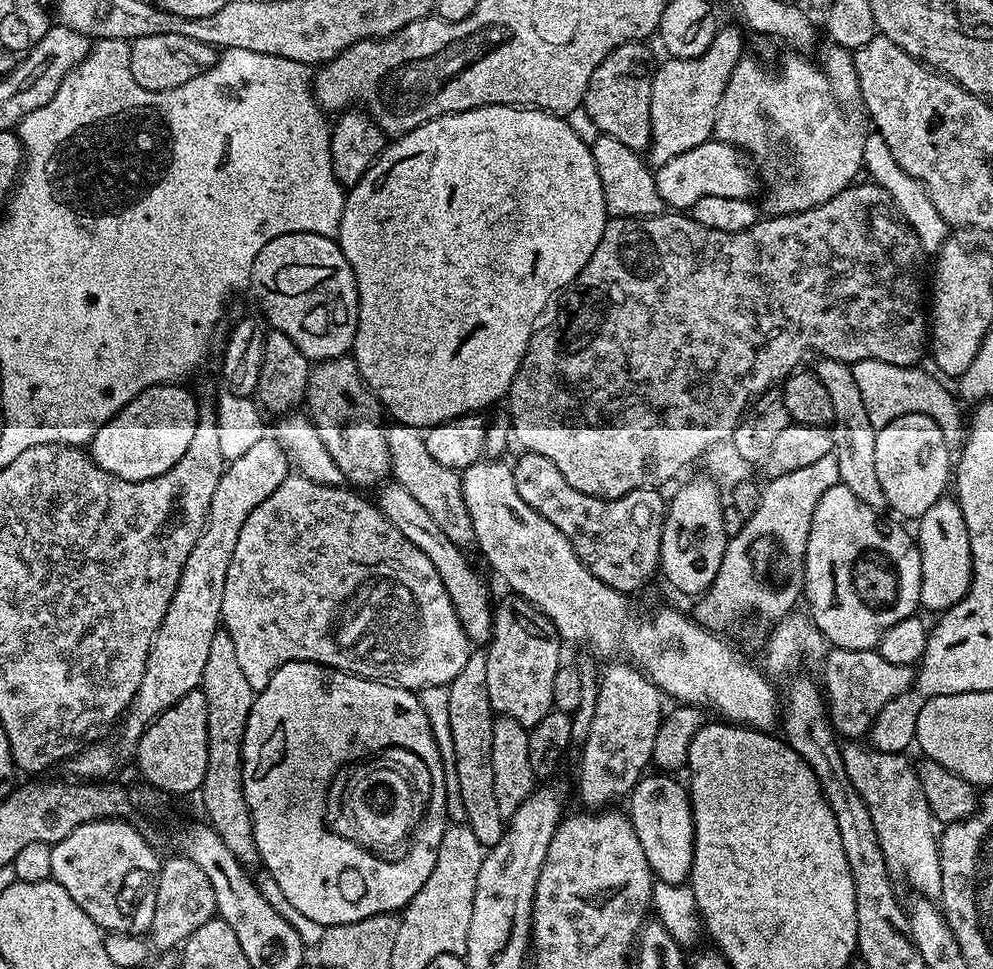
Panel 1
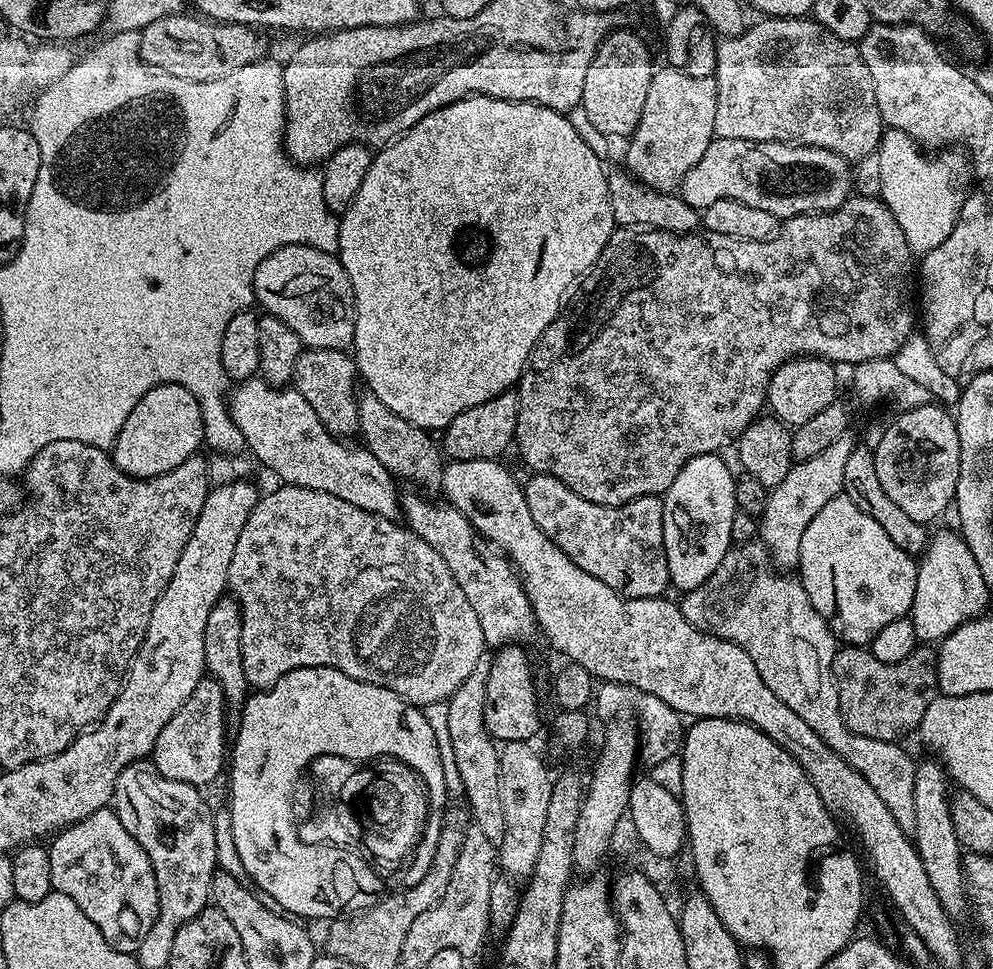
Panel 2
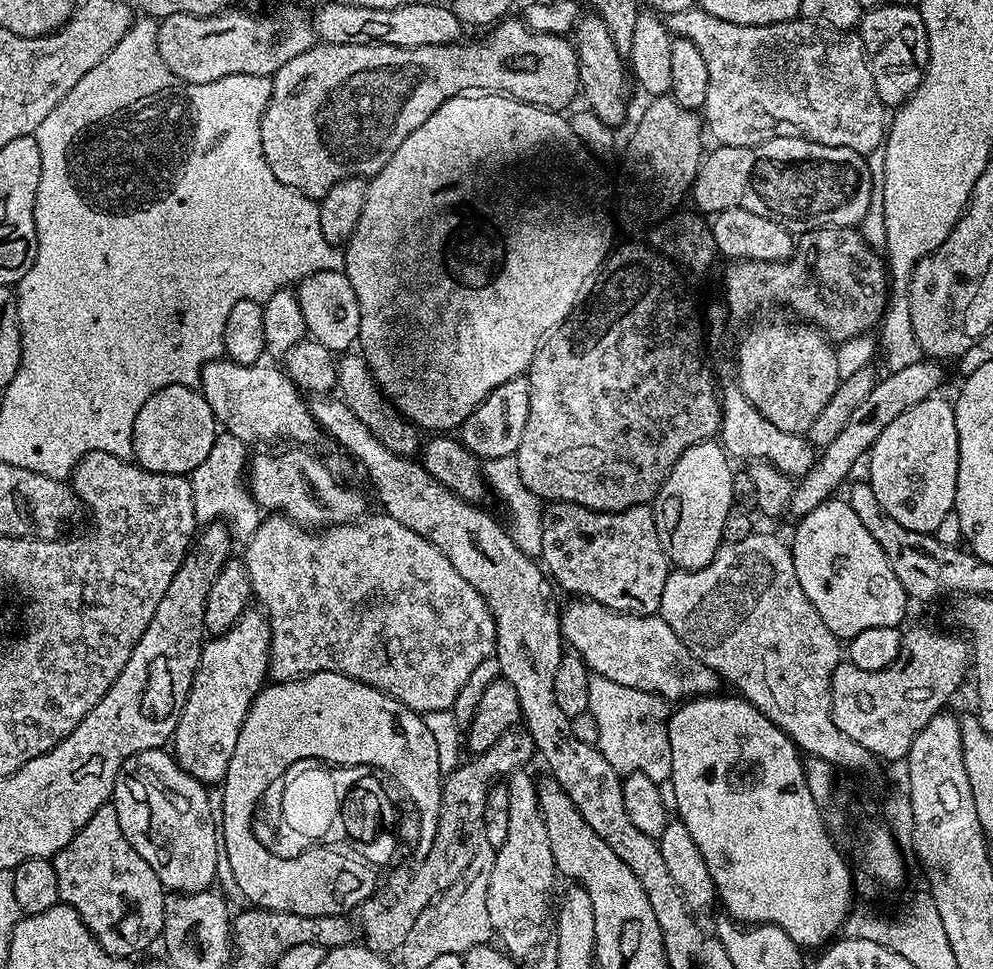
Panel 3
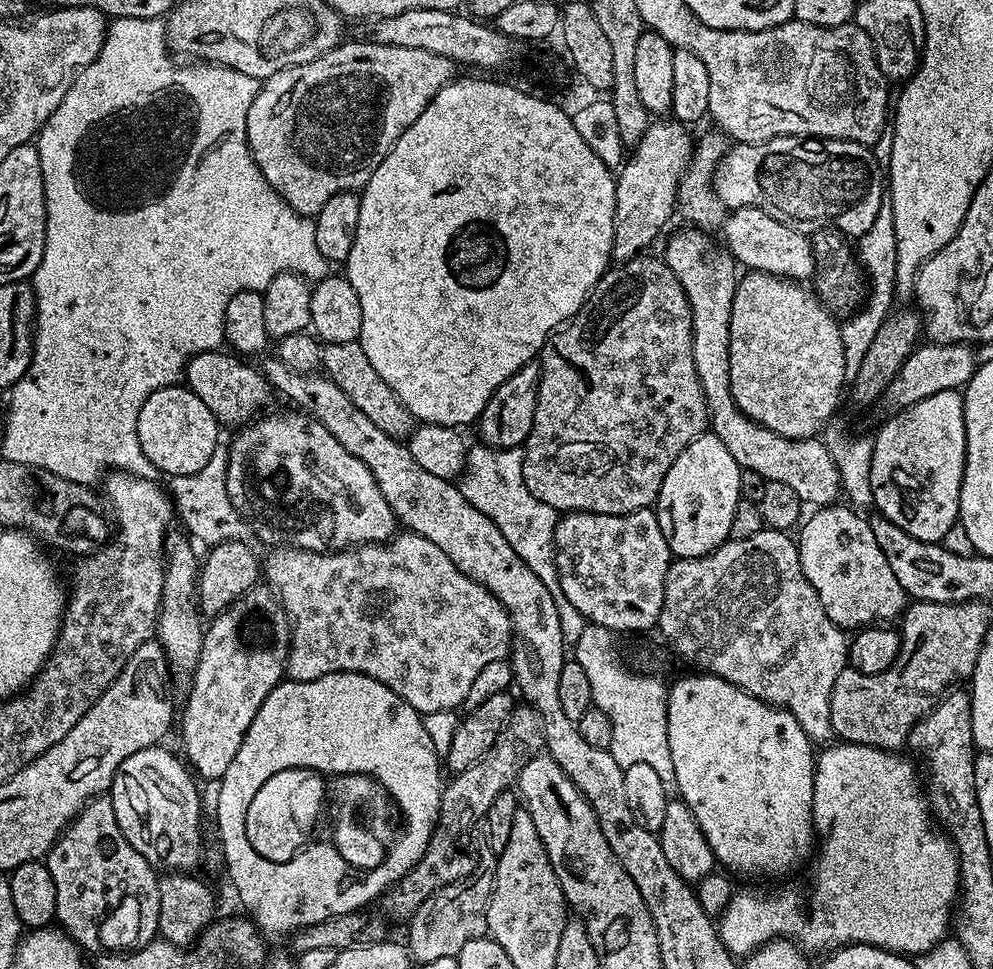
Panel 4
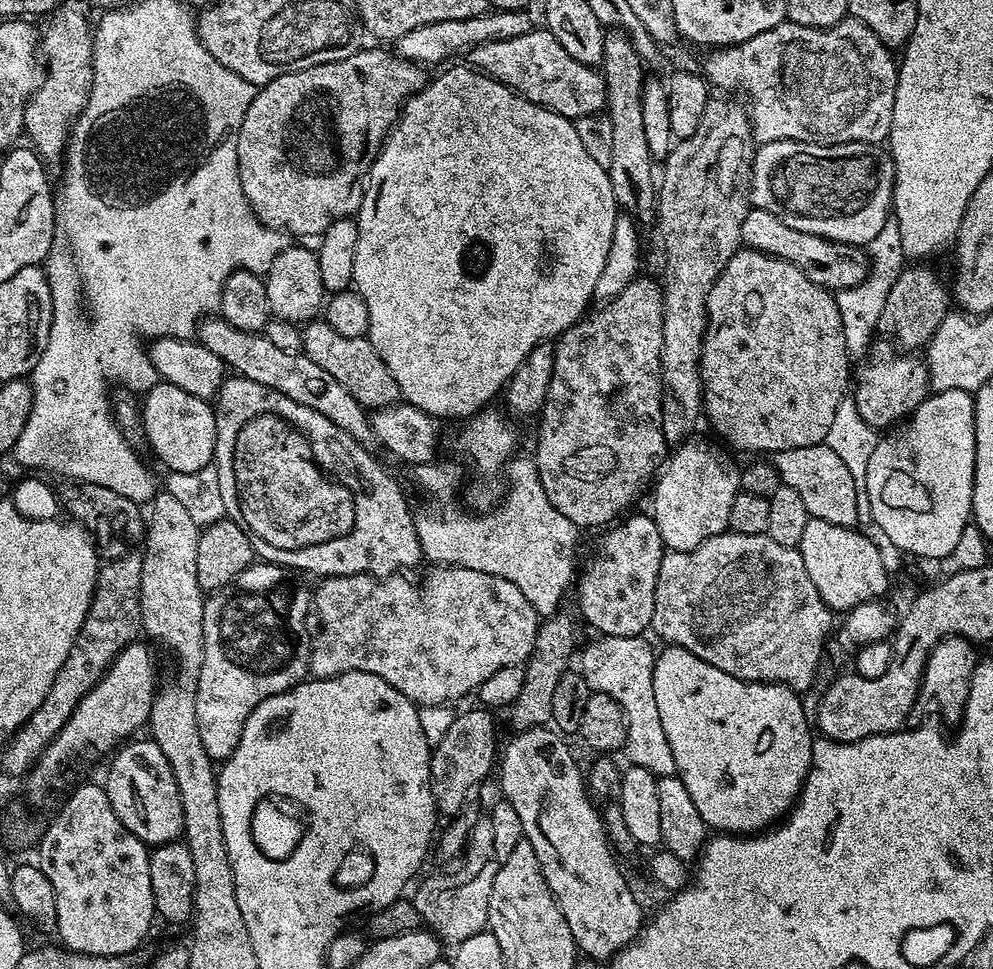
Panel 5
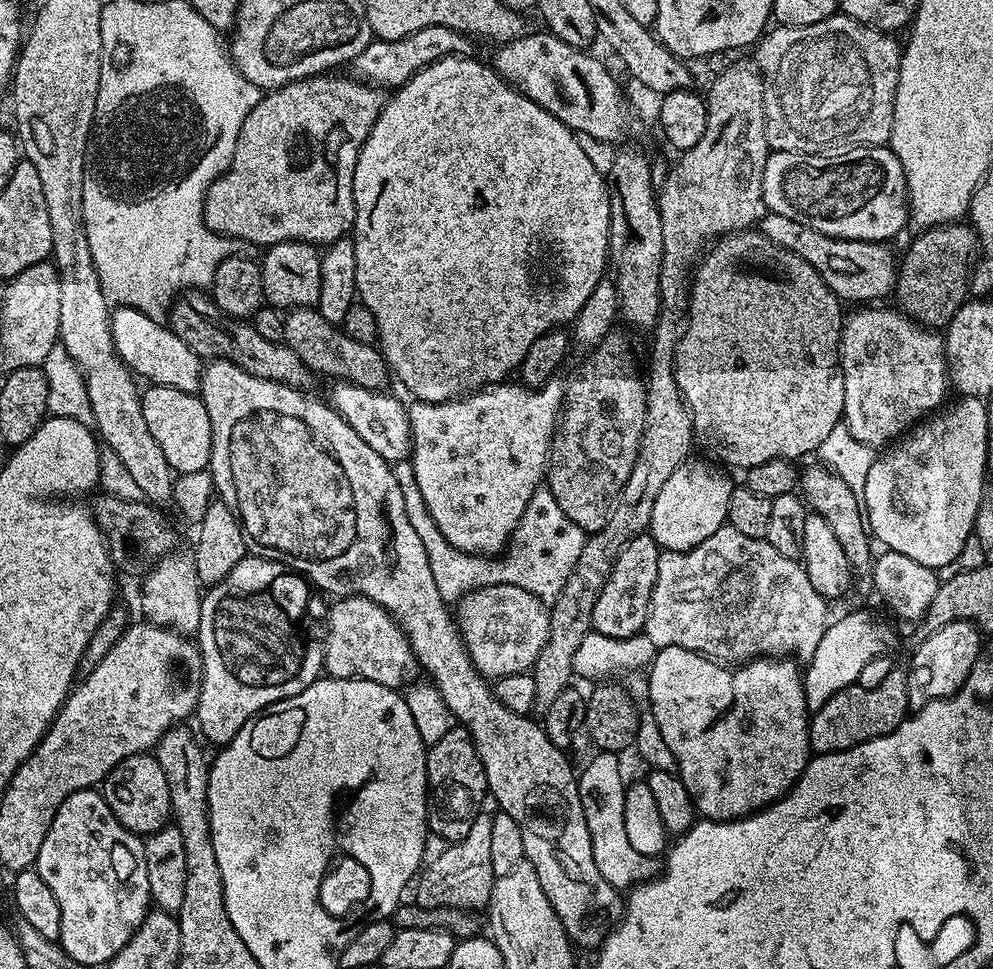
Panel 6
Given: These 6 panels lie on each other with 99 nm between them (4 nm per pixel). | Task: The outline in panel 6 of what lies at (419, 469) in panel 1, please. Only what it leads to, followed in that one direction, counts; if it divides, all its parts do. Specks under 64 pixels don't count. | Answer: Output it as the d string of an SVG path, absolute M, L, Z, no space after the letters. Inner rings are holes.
M315 307L293 308L284 316L284 343L294 350L294 354L298 354L298 358L302 358L304 365L313 374L325 372L328 376L336 376L332 378L339 378L341 381L357 384L369 390L383 389L383 384L390 380L390 369L384 361L384 353L375 343L363 344L350 338L348 333L337 325L326 322L326 318L322 318L322 314Z

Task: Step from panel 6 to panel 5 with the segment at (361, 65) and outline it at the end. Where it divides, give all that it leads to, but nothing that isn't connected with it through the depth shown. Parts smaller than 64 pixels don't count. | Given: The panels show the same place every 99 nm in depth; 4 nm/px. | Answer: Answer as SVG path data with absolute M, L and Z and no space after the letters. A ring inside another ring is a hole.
M489 10L471 16L470 18L454 18L450 22L430 22L426 26L418 26L402 38L394 42L396 55L421 66L440 64L451 56L467 53L473 48L486 42L502 42L506 38L522 38L522 34L533 31L531 11L528 10L502 10L497 12Z

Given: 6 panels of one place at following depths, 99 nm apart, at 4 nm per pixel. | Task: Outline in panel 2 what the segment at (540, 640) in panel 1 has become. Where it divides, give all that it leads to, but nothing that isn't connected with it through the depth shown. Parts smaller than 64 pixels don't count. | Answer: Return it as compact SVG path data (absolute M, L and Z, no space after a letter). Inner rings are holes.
M505 646L492 657L490 678L486 678L486 730L497 742L531 741L540 728L540 700L536 697L536 680L525 649Z

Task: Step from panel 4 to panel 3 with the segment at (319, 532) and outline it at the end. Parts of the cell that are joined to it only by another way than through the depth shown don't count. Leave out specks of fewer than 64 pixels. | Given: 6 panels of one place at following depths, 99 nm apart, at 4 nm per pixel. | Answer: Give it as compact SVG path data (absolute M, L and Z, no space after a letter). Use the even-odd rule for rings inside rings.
M292 446L289 452L260 452L250 460L250 491L261 509L275 510L285 514L288 518L302 526L331 526L333 524L347 524L350 518L360 518L365 515L364 496L347 488L322 461L310 453L304 452L303 447Z

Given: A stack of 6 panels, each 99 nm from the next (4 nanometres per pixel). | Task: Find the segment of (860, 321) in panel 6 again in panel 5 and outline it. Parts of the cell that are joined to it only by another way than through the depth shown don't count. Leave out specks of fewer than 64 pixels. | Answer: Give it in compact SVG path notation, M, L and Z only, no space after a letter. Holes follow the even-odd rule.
M880 352L876 357L872 356L867 362L861 363L860 377L857 380L855 377L854 380L854 399L858 406L858 414L868 427L877 430L891 429L911 416L912 411L930 392L927 367L912 357L915 355L892 352Z

